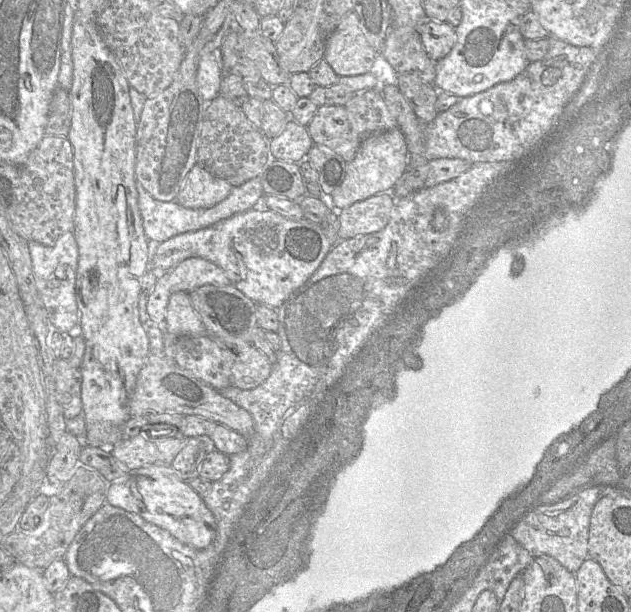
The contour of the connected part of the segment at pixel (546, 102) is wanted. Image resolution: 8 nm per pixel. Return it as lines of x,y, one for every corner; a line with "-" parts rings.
549,36
548,51
541,60
529,62
511,81
460,98
423,126
426,160
460,158
471,165
504,160
515,162
544,135
558,128
563,109
579,90
601,49
574,46

